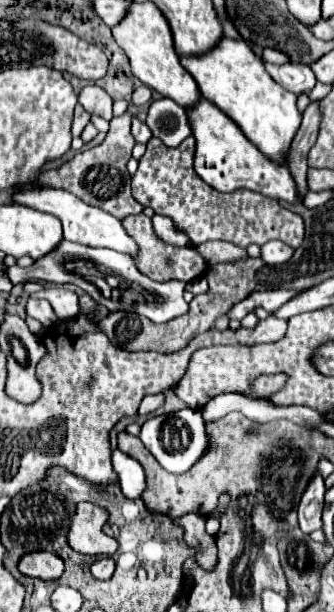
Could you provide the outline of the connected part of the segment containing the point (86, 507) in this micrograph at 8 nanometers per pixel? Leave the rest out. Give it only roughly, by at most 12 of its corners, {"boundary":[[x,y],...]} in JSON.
{"boundary":[[78,503],[68,531],[70,547],[84,555],[104,553],[98,529],[108,513]]}

